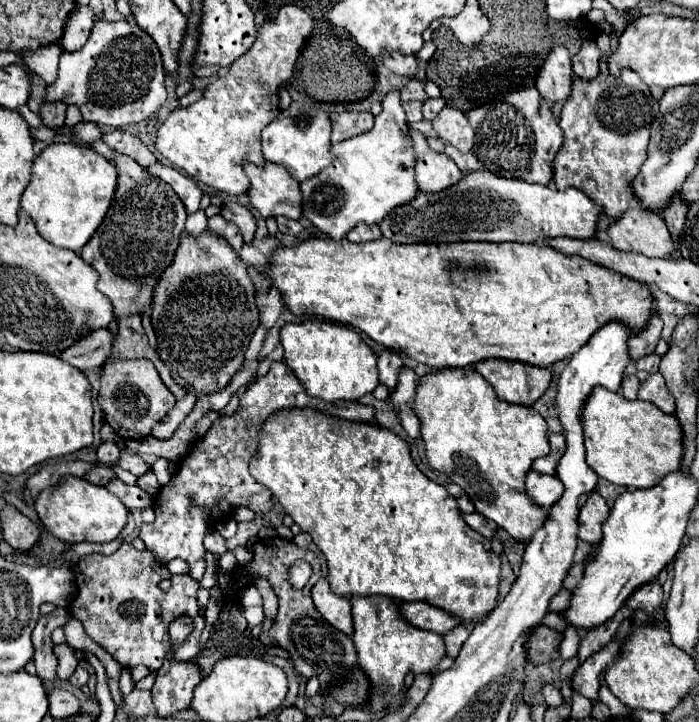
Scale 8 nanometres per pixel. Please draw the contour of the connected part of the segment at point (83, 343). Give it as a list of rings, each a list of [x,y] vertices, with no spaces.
[[[97,330],[85,338],[81,338],[77,344],[73,344],[71,348],[67,348],[61,358],[67,360],[69,364],[73,364],[75,368],[79,368],[81,372],[89,370],[89,368],[99,368],[105,358],[111,352],[115,336],[109,330]]]

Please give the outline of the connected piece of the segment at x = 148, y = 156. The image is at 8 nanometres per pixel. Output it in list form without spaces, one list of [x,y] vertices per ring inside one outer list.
[[[113,130],[103,136],[105,144],[117,152],[123,152],[127,156],[133,156],[141,166],[151,166],[157,162],[155,154],[149,152],[149,148],[133,134],[127,134],[123,130]]]

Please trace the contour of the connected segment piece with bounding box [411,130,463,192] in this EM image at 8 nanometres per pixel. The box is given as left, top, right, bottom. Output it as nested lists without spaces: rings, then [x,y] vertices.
[[[411,130],[411,140],[417,154],[415,176],[421,192],[441,192],[463,178],[459,166],[443,152],[431,150],[421,132]]]

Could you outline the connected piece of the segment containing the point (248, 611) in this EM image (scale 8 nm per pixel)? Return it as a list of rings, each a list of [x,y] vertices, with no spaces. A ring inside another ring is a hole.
[[[262,606],[245,608],[244,615],[250,628],[261,625],[265,617]]]

